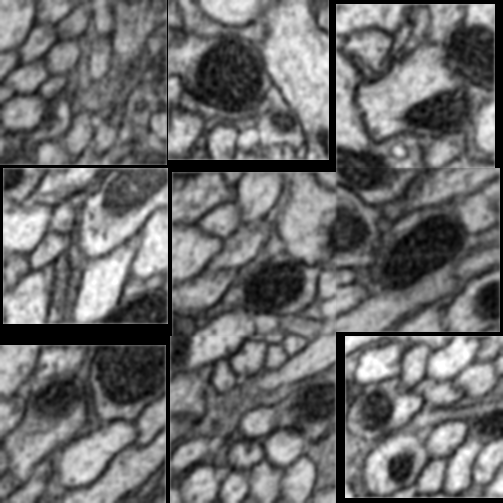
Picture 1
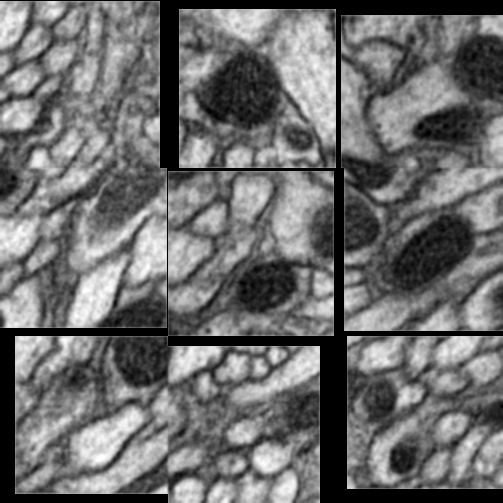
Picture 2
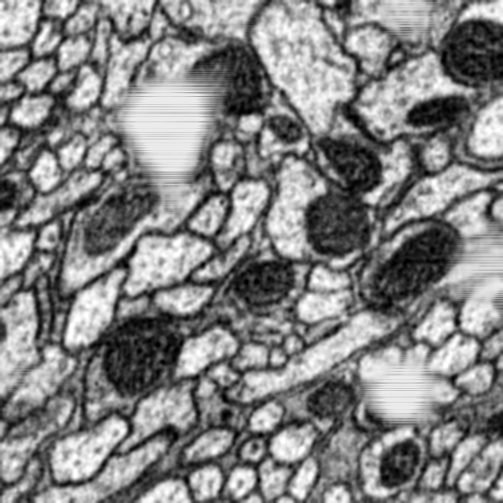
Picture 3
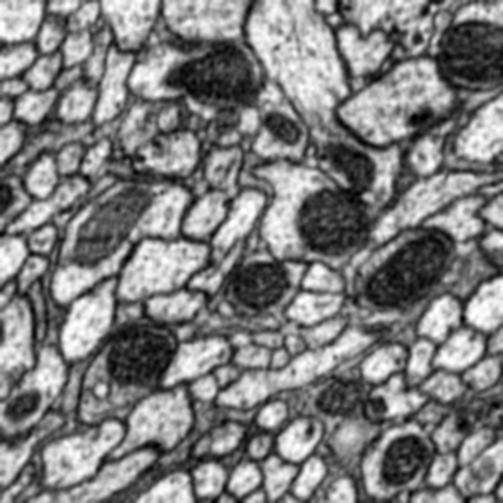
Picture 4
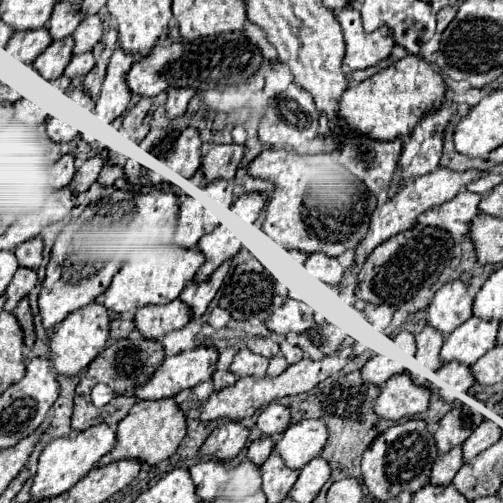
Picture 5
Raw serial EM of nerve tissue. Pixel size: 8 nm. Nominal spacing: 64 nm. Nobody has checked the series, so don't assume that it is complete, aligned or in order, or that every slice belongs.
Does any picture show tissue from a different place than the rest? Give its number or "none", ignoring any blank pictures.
none

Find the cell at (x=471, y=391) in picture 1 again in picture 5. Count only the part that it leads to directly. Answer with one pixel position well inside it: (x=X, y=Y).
(x=492, y=369)

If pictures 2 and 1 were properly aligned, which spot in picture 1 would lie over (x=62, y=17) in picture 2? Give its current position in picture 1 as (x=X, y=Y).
(x=69, y=13)

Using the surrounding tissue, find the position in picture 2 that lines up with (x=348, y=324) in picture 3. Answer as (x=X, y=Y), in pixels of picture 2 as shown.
(x=356, y=319)

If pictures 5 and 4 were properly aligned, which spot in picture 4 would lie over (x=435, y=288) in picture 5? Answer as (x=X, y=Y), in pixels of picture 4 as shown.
(x=429, y=296)

